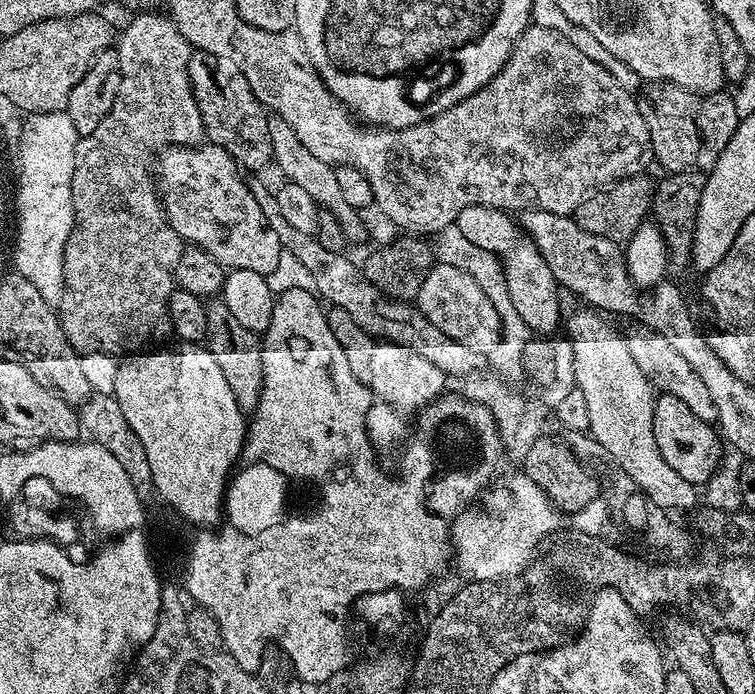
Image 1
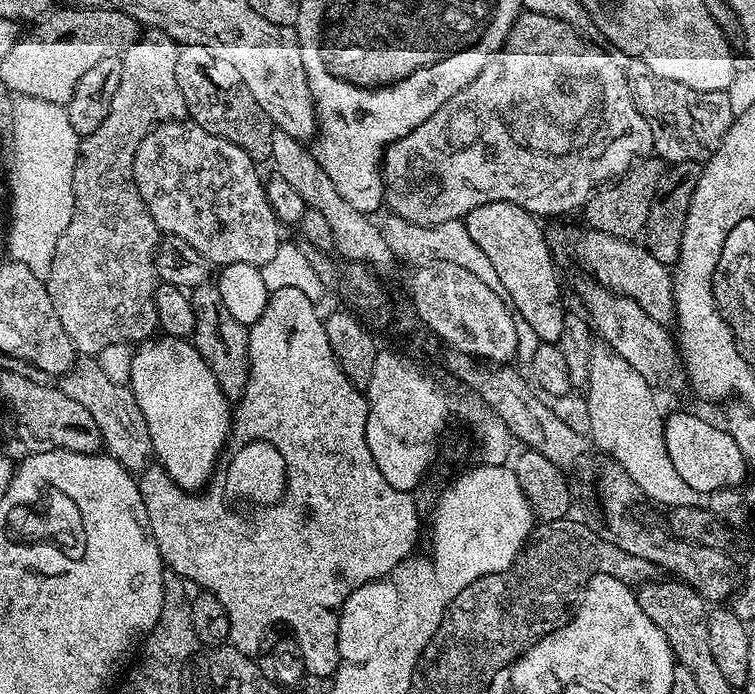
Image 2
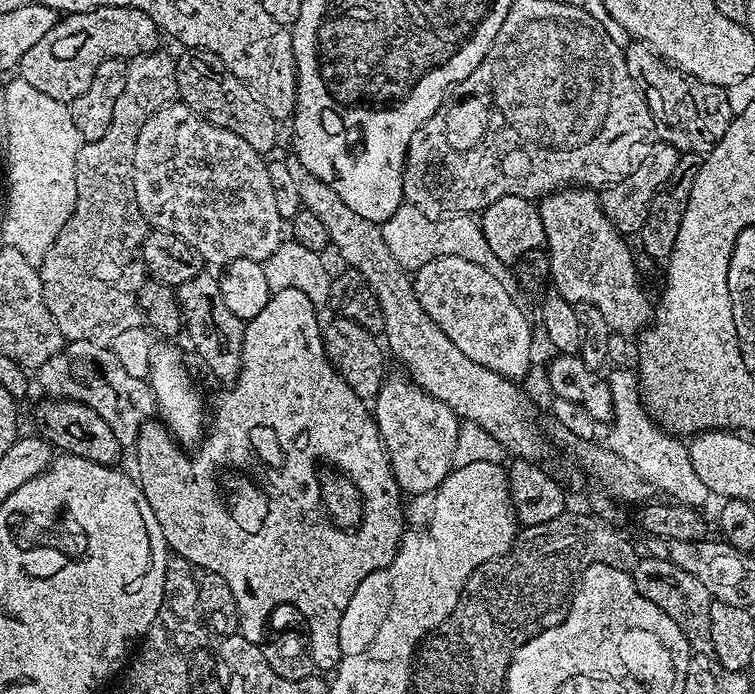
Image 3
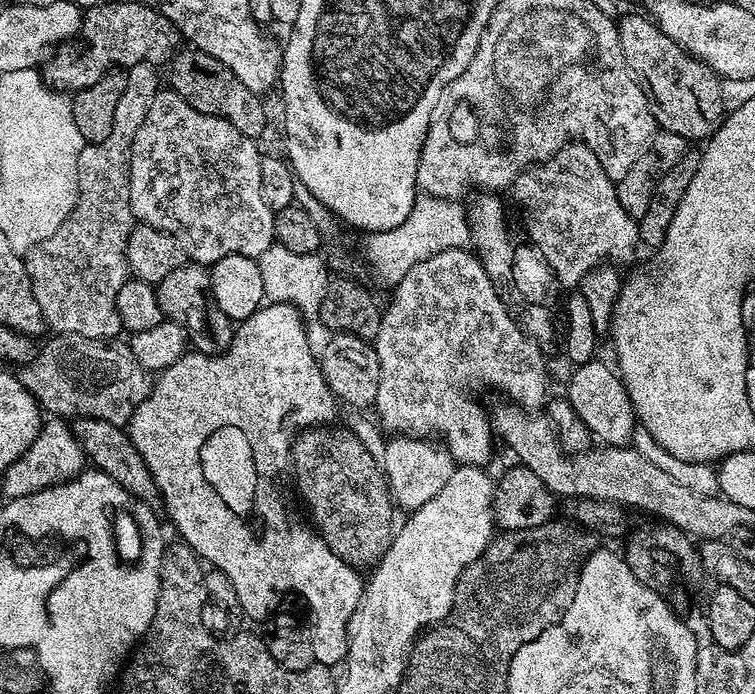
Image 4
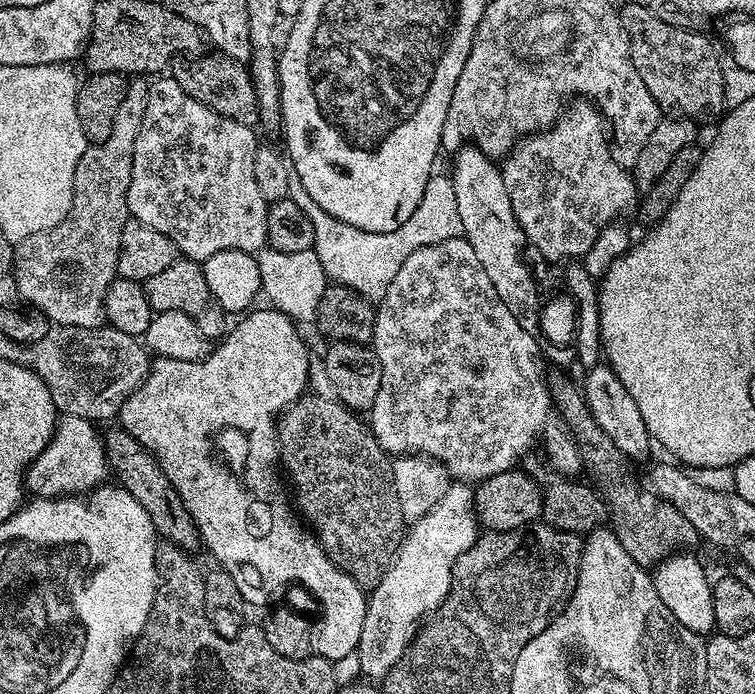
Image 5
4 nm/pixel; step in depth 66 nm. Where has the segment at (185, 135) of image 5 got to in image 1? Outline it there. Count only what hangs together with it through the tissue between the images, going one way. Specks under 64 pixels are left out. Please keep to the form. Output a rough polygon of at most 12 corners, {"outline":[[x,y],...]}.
{"outline":[[159,153],[154,187],[181,241],[268,277],[282,251],[236,159]]}

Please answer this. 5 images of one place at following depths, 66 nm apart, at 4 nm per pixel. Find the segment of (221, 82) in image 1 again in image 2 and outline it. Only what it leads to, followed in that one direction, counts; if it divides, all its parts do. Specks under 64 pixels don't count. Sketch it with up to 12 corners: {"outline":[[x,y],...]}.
{"outline":[[186,44],[176,77],[191,123],[271,157],[274,129],[234,66]]}

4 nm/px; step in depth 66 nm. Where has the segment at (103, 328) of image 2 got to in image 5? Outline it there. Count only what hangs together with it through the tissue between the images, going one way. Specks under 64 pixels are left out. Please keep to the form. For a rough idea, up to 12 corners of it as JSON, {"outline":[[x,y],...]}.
{"outline":[[149,81],[74,174],[58,226],[11,275],[62,328],[105,323]]}

